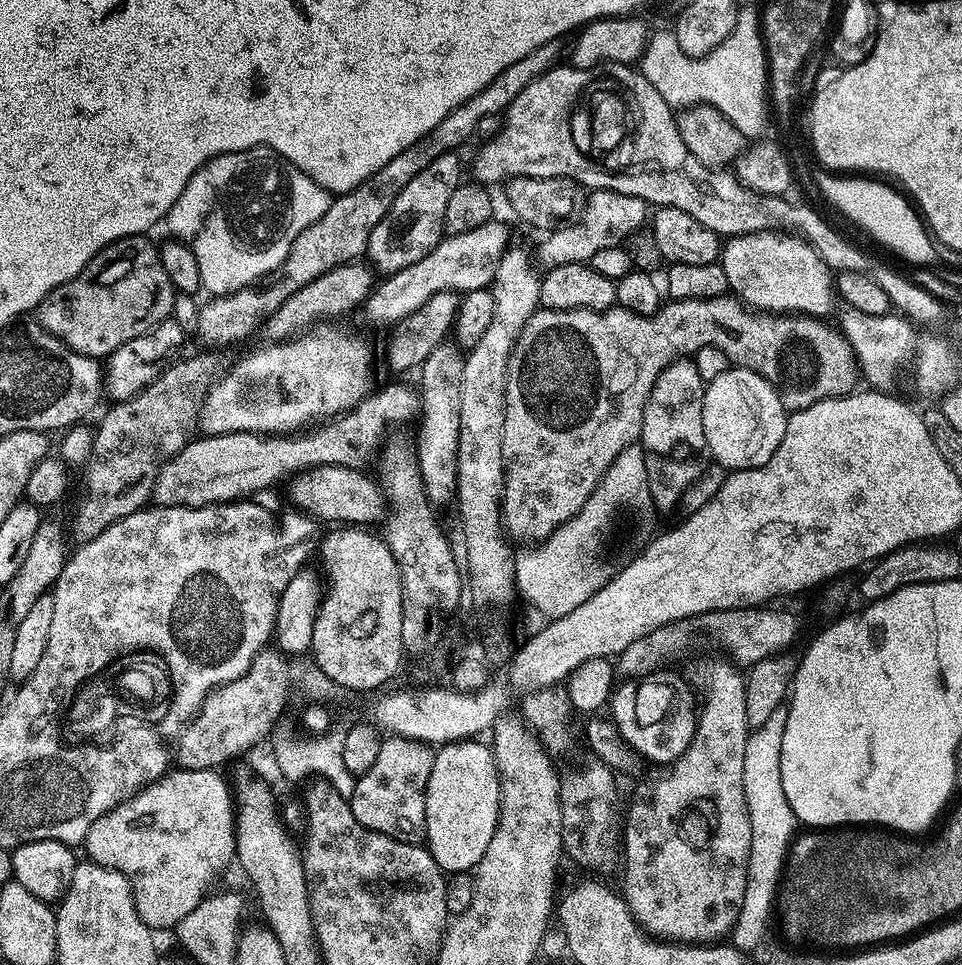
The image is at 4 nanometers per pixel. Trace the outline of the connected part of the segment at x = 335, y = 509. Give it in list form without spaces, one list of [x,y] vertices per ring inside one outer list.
[[[338,466],[309,470],[292,482],[292,500],[296,503],[293,505],[317,521],[329,520],[332,526],[376,526],[372,524],[389,515],[390,497],[366,473],[358,468]]]

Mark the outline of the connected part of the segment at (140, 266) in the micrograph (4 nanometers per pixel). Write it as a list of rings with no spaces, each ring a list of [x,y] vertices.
[[[143,235],[115,240],[73,280],[53,290],[36,309],[35,319],[67,348],[93,358],[108,358],[124,343],[169,319],[178,293],[162,270],[157,245],[148,239]]]

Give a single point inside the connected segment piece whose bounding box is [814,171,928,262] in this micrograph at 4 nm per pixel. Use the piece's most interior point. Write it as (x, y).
(886, 214)

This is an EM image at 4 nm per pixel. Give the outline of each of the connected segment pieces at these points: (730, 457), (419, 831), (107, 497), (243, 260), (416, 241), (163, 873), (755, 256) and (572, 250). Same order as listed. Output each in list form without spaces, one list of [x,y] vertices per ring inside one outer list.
[[[730,366],[725,373],[718,374],[717,378],[710,380],[705,385],[702,424],[704,424],[707,450],[713,461],[717,461],[726,470],[740,471],[765,465],[781,445],[788,418],[789,413],[781,402],[776,388],[756,371],[749,368]]]
[[[389,735],[381,739],[378,758],[366,774],[358,777],[350,797],[354,818],[362,826],[378,834],[386,834],[398,842],[423,845],[426,840],[426,782],[430,782],[430,770],[434,770],[436,752],[421,740],[410,740],[401,736]]]
[[[212,356],[184,359],[169,364],[157,380],[136,396],[113,403],[100,425],[95,425],[94,446],[86,465],[88,486],[72,529],[77,541],[91,540],[106,526],[145,507],[152,500],[160,469],[184,449],[192,434],[188,432],[201,423],[202,401],[218,380],[216,360]]]
[[[251,148],[227,152],[208,160],[186,182],[178,202],[168,212],[166,225],[175,239],[194,250],[198,262],[201,289],[212,296],[230,296],[243,288],[253,287],[272,273],[290,254],[290,248],[304,230],[326,214],[330,193],[302,170],[269,148]]]
[[[456,152],[442,154],[442,158],[434,158],[426,170],[422,170],[414,178],[410,178],[406,190],[394,198],[390,210],[374,226],[374,234],[370,234],[367,259],[382,274],[391,274],[406,266],[414,266],[418,258],[426,258],[434,246],[444,239],[444,219],[446,218],[446,202],[450,202],[450,194],[462,183],[460,176],[460,160]]]
[[[180,768],[179,770],[169,771],[152,784],[147,784],[137,796],[132,796],[126,802],[119,804],[114,810],[107,812],[102,818],[98,818],[98,822],[94,822],[94,826],[90,826],[90,830],[86,834],[82,848],[83,851],[88,851],[87,859],[93,864],[101,864],[107,868],[118,870],[125,876],[132,887],[132,897],[134,898],[134,906],[138,910],[138,918],[142,918],[144,925],[150,929],[175,929],[176,925],[182,922],[182,918],[186,918],[186,914],[190,914],[190,910],[194,910],[194,906],[201,904],[205,896],[213,891],[212,883],[228,867],[233,867],[236,858],[236,806],[233,789],[230,787],[230,784],[228,788],[227,782],[219,776],[220,774],[214,768],[206,768],[204,770]]]
[[[755,232],[749,236],[734,236],[725,239],[719,261],[726,270],[726,282],[731,295],[743,302],[749,309],[764,314],[803,314],[808,318],[828,318],[832,307],[838,304],[833,273],[822,262],[822,258],[809,244],[799,237],[779,232]]]
[[[605,188],[595,189],[587,197],[584,213],[579,220],[565,223],[553,228],[540,244],[540,254],[548,268],[566,266],[567,264],[588,264],[598,254],[598,250],[619,248],[638,229],[645,227],[650,216],[649,205],[642,198],[634,198],[630,194],[618,194]]]

